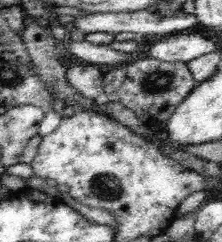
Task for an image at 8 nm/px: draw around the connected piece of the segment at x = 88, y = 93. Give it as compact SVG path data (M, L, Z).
M93 64L75 65L67 68L65 79L77 95L99 101L104 96L104 75Z

